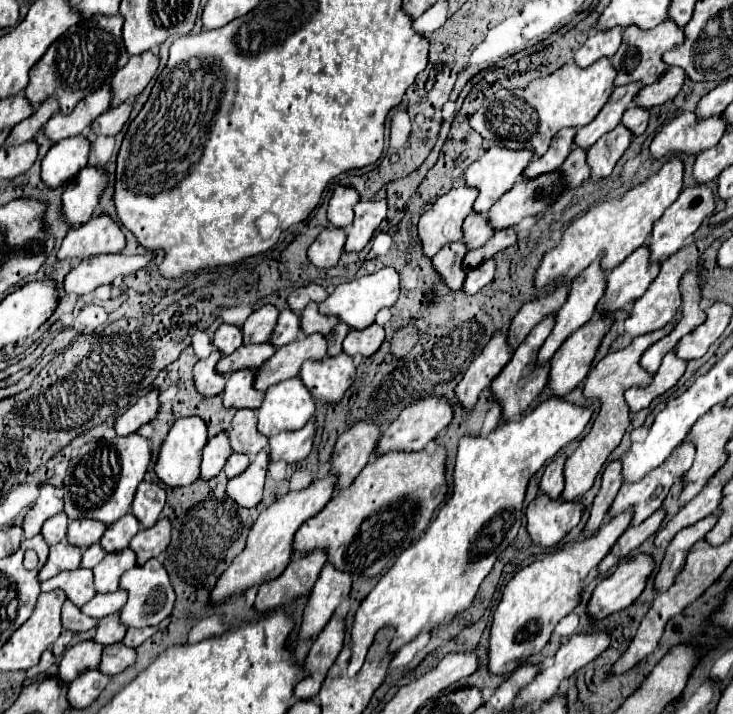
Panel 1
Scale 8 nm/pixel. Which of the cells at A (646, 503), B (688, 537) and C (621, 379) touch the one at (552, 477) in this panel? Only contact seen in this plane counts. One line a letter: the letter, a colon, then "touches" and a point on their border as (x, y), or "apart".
A: apart
B: apart
C: touches (563, 477)

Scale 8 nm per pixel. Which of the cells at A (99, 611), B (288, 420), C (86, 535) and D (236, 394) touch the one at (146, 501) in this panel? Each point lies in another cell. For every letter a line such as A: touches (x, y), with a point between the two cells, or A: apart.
A: apart
B: apart
C: apart
D: apart

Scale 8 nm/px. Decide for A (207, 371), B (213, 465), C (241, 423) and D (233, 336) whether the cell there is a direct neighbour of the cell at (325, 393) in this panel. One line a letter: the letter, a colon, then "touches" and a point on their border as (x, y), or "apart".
A: apart
B: apart
C: apart
D: apart

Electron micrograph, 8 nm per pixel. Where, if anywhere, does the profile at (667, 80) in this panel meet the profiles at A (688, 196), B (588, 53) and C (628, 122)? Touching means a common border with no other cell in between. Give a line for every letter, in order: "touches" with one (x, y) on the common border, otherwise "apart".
A: apart
B: apart
C: touches (640, 106)

